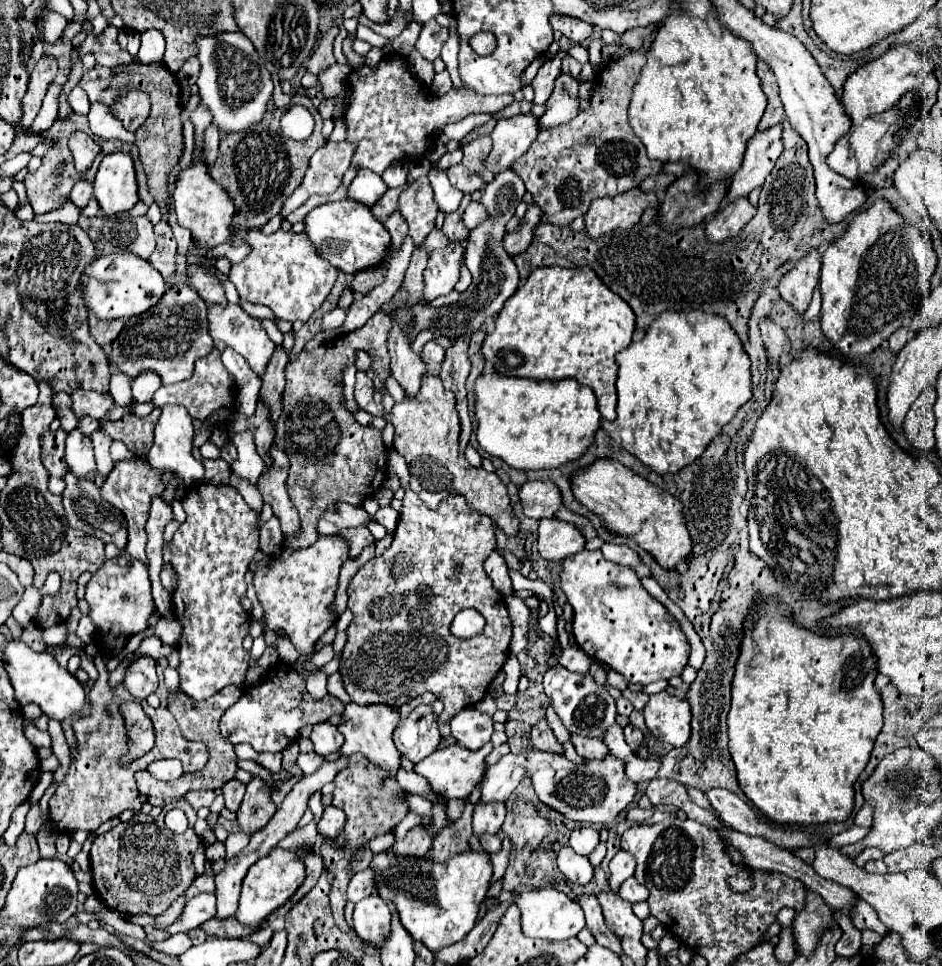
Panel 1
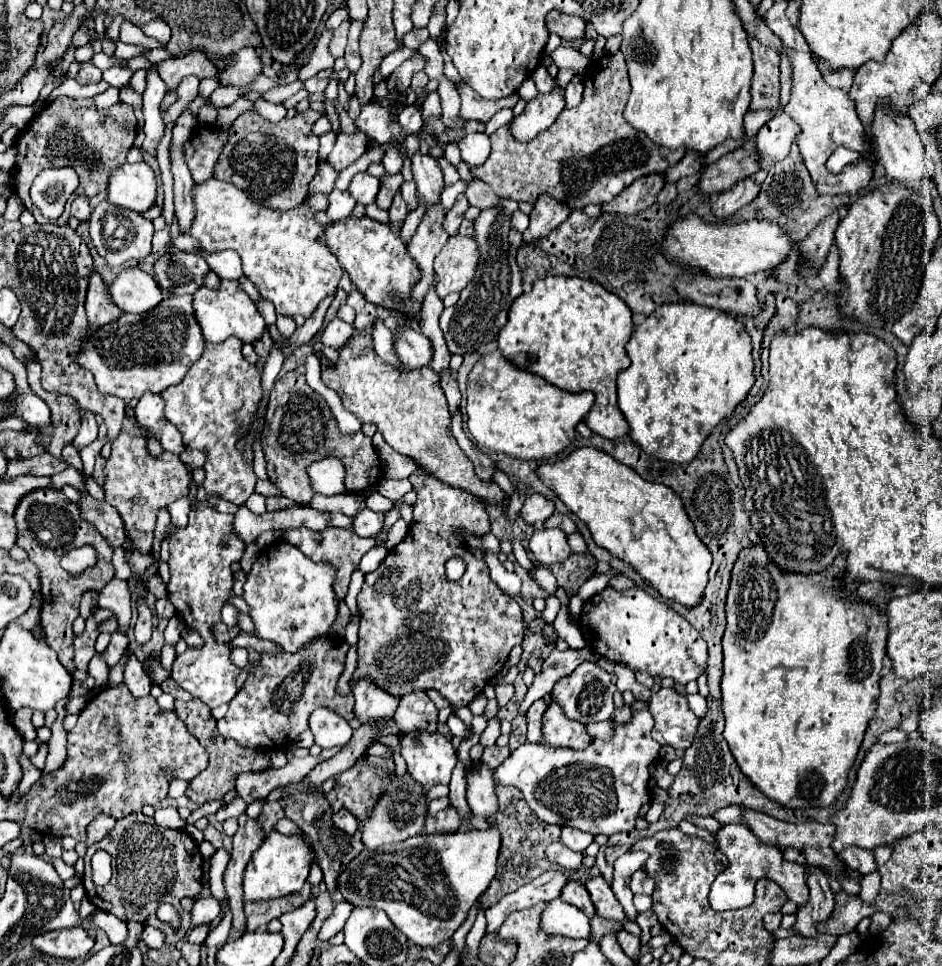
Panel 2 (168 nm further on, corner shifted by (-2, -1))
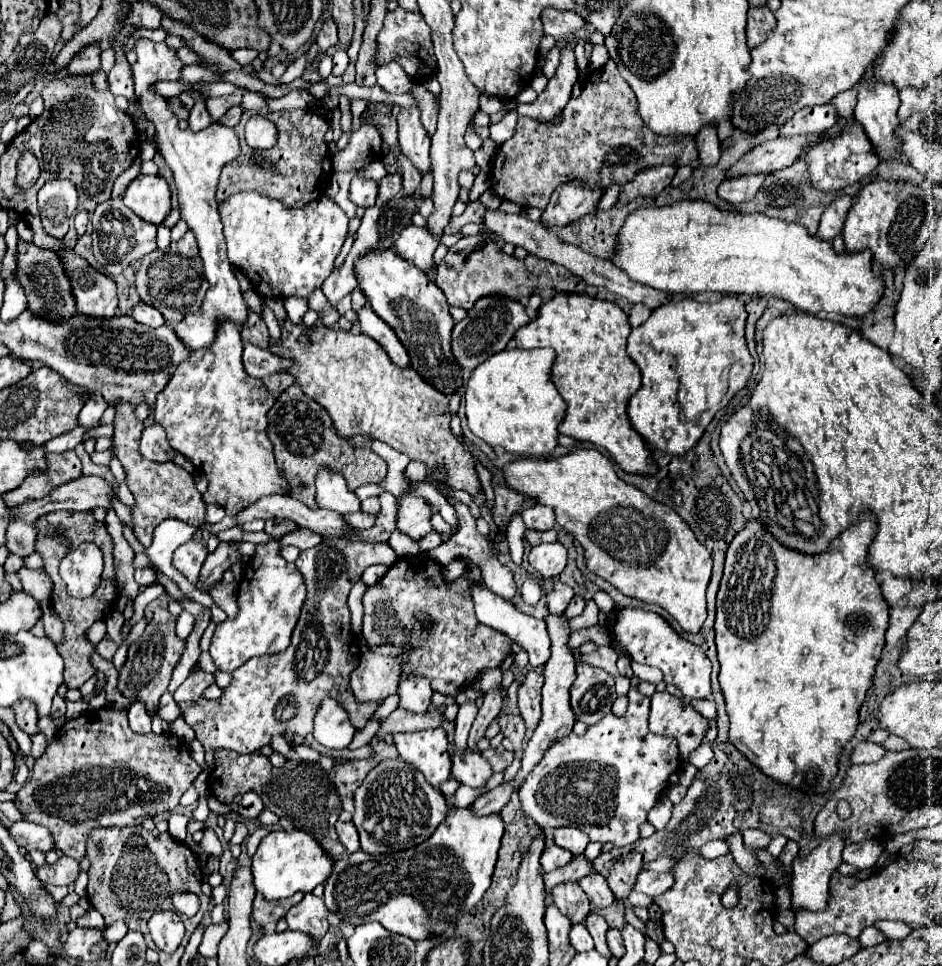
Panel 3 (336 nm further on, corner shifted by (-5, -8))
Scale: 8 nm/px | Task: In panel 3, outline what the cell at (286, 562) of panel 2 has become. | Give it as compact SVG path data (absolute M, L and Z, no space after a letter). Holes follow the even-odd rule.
M268 541L258 545L238 587L238 617L226 619L214 631L210 655L216 667L232 673L254 655L286 651L292 641L304 599L306 585L302 574L294 563L280 555L280 543Z

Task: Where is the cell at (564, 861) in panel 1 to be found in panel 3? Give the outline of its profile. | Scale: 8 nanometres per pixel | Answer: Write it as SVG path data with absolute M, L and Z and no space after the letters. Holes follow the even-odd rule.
M552 845L552 847L546 847L544 849L544 853L540 857L540 865L542 865L544 871L554 871L558 867L568 865L570 859L572 859L572 853L570 851L564 851L562 847Z

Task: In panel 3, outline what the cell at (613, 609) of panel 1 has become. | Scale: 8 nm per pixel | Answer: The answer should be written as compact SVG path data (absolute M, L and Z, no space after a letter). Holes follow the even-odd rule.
M616 607L612 617L614 619L610 621L610 639L618 649L628 653L632 661L662 669L664 681L674 683L684 693L684 697L704 699L710 695L712 663L708 655L698 645L682 639L662 615L638 607Z

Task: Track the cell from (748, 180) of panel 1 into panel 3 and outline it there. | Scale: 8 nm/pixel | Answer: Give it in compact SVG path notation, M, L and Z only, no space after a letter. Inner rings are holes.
M832 105L804 107L780 127L780 137L826 133L836 125L836 117L838 117L838 113Z

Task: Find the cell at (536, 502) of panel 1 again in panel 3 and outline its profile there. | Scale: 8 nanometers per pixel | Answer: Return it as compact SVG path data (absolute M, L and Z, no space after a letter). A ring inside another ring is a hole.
M536 505L536 507L524 509L522 519L528 529L536 529L536 531L548 531L556 525L554 511L552 511L552 507L546 507L546 505Z

